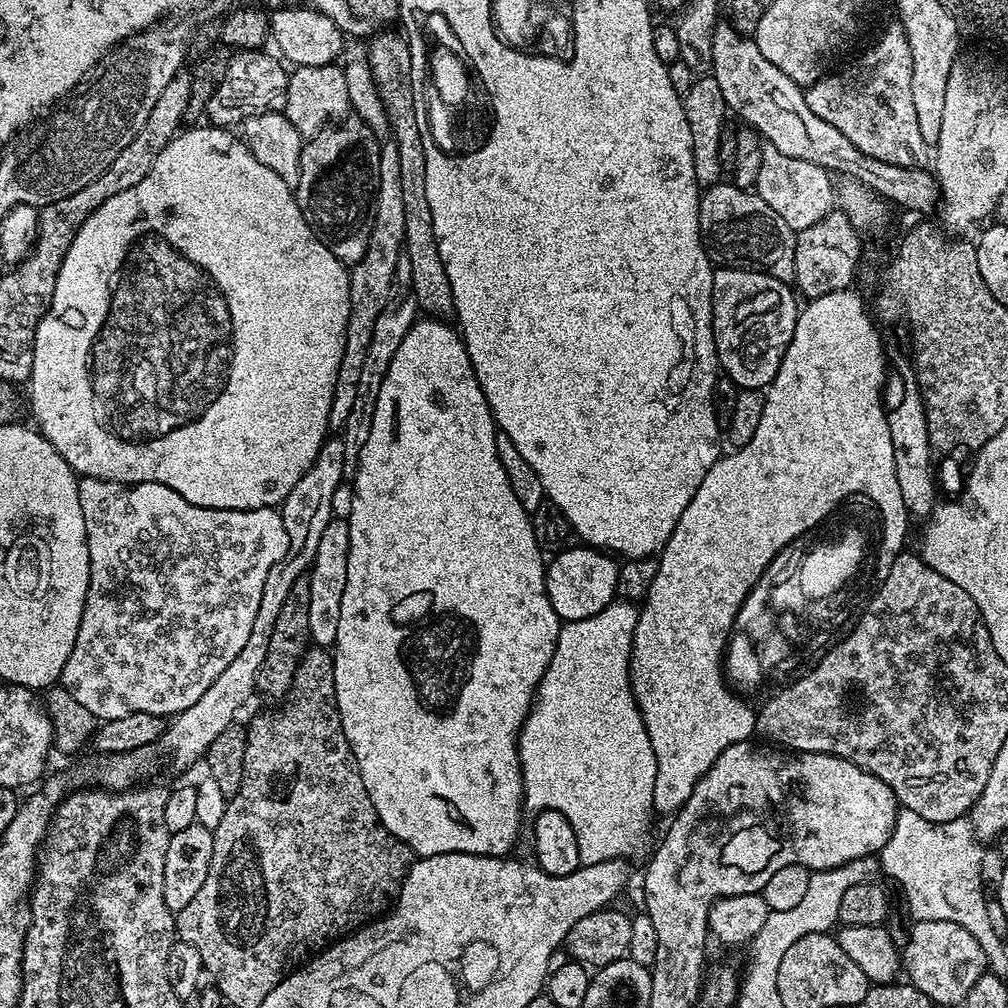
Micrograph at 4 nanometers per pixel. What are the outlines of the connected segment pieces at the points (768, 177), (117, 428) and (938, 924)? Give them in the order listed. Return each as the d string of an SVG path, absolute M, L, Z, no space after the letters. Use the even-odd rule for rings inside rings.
M765 143L761 152L762 166L754 191L762 198L762 202L766 202L766 206L770 206L770 210L774 210L774 214L778 214L778 218L786 221L786 226L796 233L801 232L833 211L834 184L832 188L833 177L827 168L814 162L804 162L802 158L791 157L790 154L782 154L782 150L770 143Z
M203 127L192 128L189 132L184 130L177 134L166 146L166 150L162 150L162 154L158 154L158 162L154 162L150 174L146 174L146 178L142 178L142 182L138 182L138 186L134 186L130 190L122 190L118 194L114 194L114 198L106 198L106 202L102 202L102 206L98 206L98 210L91 212L86 218L86 222L80 224L80 229L74 234L74 242L70 242L70 250L66 250L66 258L62 258L60 263L50 306L36 327L34 366L30 378L26 382L26 389L28 388L28 396L32 399L32 412L36 415L35 427L54 446L54 450L58 450L58 454L62 454L62 458L72 467L77 477L93 476L99 480L109 480L126 485L161 484L162 486L170 486L170 490L182 494L182 498L186 498L186 502L203 508L233 508L234 510L276 508L284 503L286 494L290 494L290 490L294 490L294 486L298 486L298 478L302 478L302 474L306 474L306 470L312 468L312 463L318 458L318 450L324 445L330 432L328 427L330 406L334 398L338 366L342 362L342 350L346 346L346 326L350 318L350 282L348 281L350 272L345 264L316 237L314 230L306 222L306 218L298 206L295 191L288 188L286 182L282 182L282 178L278 178L278 174L274 174L274 170L262 166L262 162L258 162L258 158L254 158L254 154L239 135L231 136L233 133L226 128Z
M917 920L912 926L908 932L908 941L905 944L903 941L902 944L902 968L906 973L907 983L922 990L922 994L926 994L926 998L930 998L933 1005L963 1005L966 994L970 994L970 986L974 986L974 982L978 982L978 978L985 975L988 968L987 954L982 952L977 939L957 922Z

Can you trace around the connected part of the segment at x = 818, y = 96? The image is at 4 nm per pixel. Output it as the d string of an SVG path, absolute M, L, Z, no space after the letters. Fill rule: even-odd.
M892 22L877 38L876 45L862 53L849 68L833 76L825 74L818 82L807 85L804 97L806 106L822 122L830 122L834 130L846 134L862 154L902 168L915 168L921 163L926 145L914 110L910 44L899 22Z

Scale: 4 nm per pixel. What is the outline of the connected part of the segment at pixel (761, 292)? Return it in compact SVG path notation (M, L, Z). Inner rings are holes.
M717 267L712 273L712 333L716 339L716 359L719 367L722 369L723 375L729 380L733 380L737 389L740 390L764 390L771 385L772 379L778 374L778 370L782 366L782 358L786 354L786 350L790 346L790 342L794 338L794 326L798 315L797 297L792 297L793 289L787 283L773 276L767 276L764 272L747 272L741 268L722 268Z

